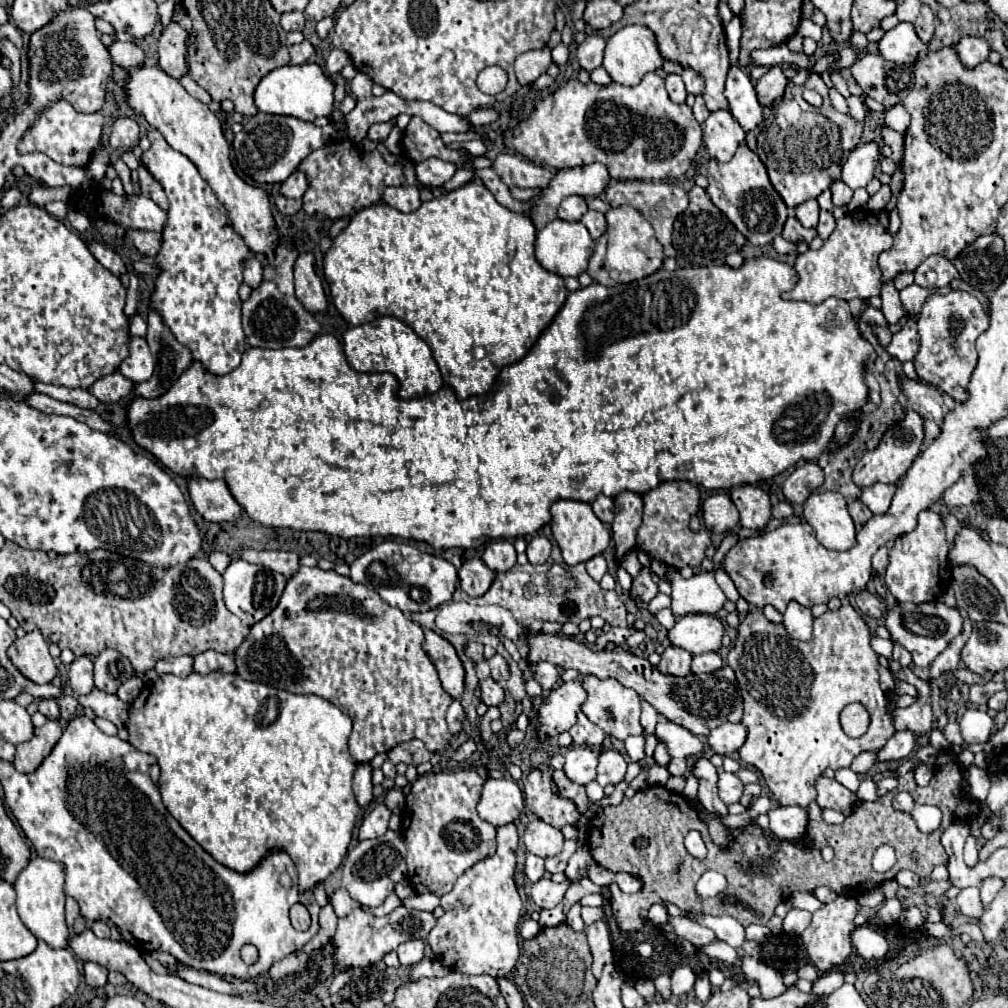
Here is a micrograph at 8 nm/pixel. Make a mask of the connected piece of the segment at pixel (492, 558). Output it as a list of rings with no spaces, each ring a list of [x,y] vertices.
[[[496,539],[496,541],[490,541],[486,545],[482,559],[492,571],[496,571],[496,573],[506,571],[506,569],[512,569],[516,565],[516,549],[514,549],[512,541]]]

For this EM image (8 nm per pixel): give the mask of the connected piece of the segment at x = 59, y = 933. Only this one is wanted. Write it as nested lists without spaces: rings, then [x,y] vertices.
[[[34,855],[26,869],[18,875],[14,889],[16,889],[16,907],[22,923],[30,929],[30,933],[36,939],[46,941],[52,949],[68,949],[68,939],[70,931],[65,920],[65,900],[64,893],[65,870],[62,863],[44,859]]]

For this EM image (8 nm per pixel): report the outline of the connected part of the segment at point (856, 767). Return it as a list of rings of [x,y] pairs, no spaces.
[[[862,751],[854,761],[852,761],[852,771],[868,771],[876,763],[878,751]]]

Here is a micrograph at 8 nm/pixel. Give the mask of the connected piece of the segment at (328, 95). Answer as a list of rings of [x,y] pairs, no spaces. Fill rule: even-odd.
[[[316,63],[284,65],[270,71],[256,87],[254,99],[256,107],[272,115],[292,115],[302,121],[314,121],[318,117],[330,117],[332,113],[332,93],[334,81]]]

